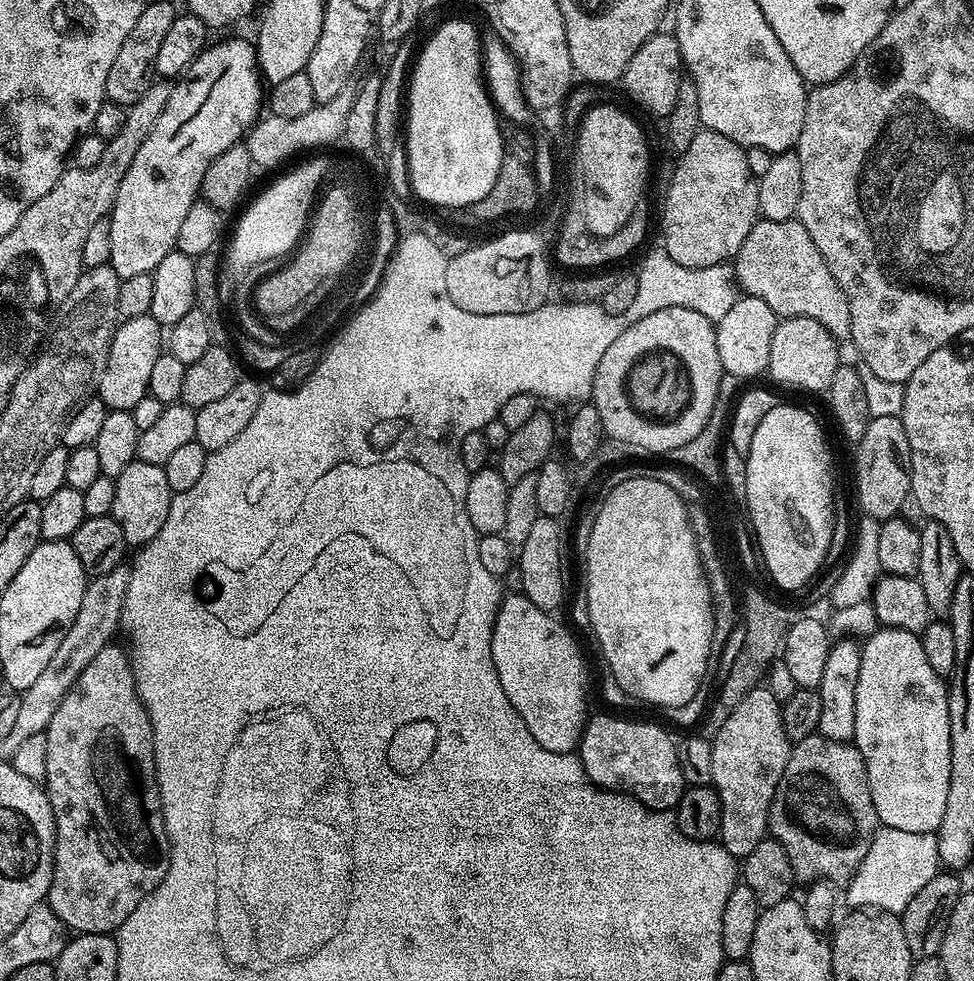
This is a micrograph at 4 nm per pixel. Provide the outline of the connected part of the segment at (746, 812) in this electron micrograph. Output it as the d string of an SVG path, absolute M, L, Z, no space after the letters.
M758 686L738 702L730 710L730 718L718 730L716 736L711 737L712 753L714 754L714 774L711 787L716 789L718 798L722 802L722 818L720 819L719 843L733 858L743 858L758 846L769 835L768 815L772 799L776 793L778 782L782 778L782 770L786 770L788 755L792 752L792 744L786 730L782 726L782 700L776 697L770 689Z

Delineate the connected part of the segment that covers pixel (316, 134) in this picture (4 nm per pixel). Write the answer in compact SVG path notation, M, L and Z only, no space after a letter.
M349 81L331 100L322 102L313 107L299 118L278 118L277 115L268 114L261 117L249 129L244 143L250 151L250 158L255 169L272 170L282 162L292 157L300 150L310 150L328 146L344 136L347 115L358 96L359 85Z

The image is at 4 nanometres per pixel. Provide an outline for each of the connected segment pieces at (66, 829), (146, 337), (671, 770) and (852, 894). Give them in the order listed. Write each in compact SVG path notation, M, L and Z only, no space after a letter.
M109 646L101 650L98 658L82 670L82 674L74 682L72 689L62 698L58 710L54 710L54 718L50 718L46 732L46 774L43 783L46 785L48 801L54 814L56 823L56 849L52 851L52 881L46 897L49 908L58 914L64 927L76 934L89 932L90 934L115 933L134 914L134 910L150 895L166 878L166 870L170 866L170 850L168 849L168 835L166 822L162 814L162 798L160 784L156 780L156 759L154 758L154 734L152 722L148 712L136 693L136 679L132 673L132 661L129 653L123 652L117 646Z
M152 315L117 323L112 345L108 347L106 370L100 379L98 399L109 410L132 409L140 399L148 395L150 373L161 351L162 325Z
M595 716L585 723L578 749L580 765L591 784L610 792L623 792L655 812L675 809L686 787L676 753L677 741L668 737L666 729L644 720Z
M881 827L866 850L866 858L847 881L848 904L852 910L875 910L880 914L903 914L910 898L934 878L941 867L937 837L930 832L911 832Z

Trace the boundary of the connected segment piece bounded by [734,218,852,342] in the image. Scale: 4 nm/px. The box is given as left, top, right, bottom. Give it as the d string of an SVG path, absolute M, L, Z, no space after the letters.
M757 219L746 242L742 242L740 253L734 257L734 270L741 289L749 296L762 298L778 318L805 316L822 322L837 342L851 337L852 322L848 295L838 286L830 266L818 254L814 238L798 219L773 220Z

